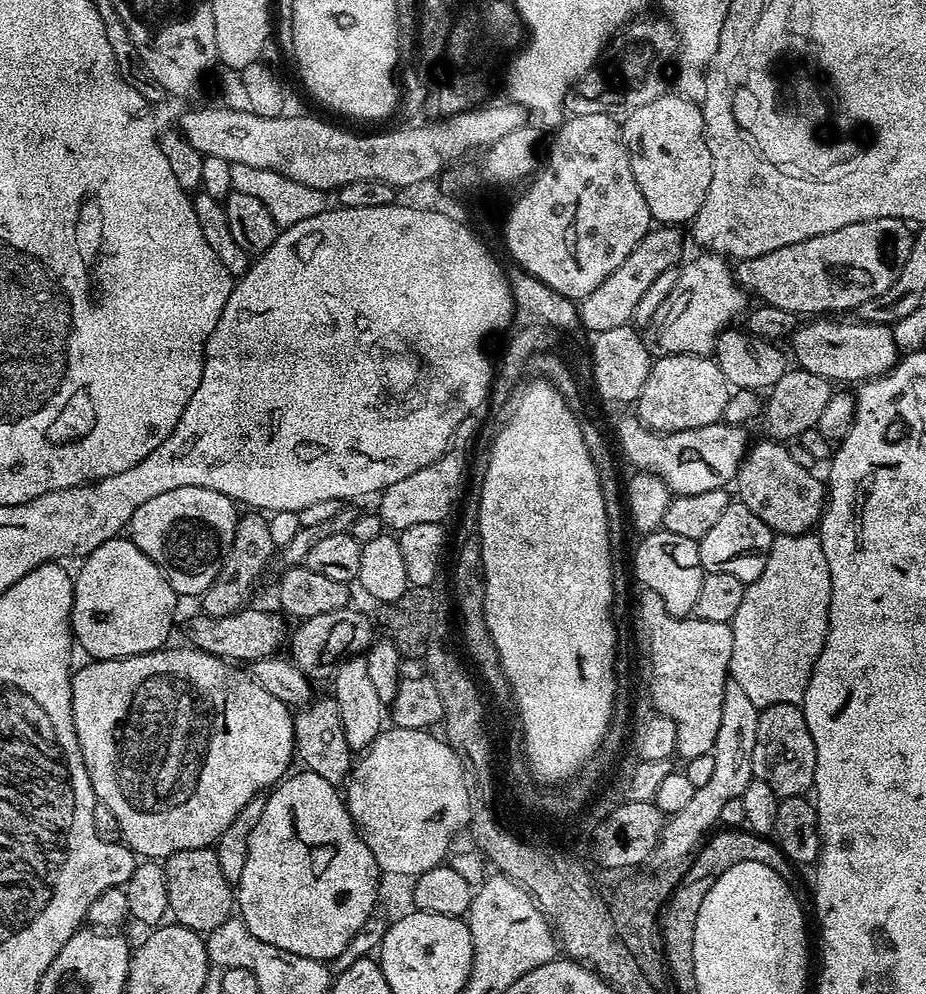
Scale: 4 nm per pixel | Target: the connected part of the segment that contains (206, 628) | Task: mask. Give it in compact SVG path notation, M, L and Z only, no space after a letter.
M249 606L225 616L192 616L184 624L184 632L188 635L187 643L206 654L229 662L251 662L275 656L281 651L283 644L285 647L290 628L289 625L284 625L283 619L285 617L279 611L267 612L264 608Z

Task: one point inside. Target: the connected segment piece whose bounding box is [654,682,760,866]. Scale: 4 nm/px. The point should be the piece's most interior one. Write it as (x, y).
(733, 751)

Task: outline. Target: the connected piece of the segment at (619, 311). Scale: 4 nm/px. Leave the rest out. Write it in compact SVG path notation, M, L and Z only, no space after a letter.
M656 226L653 227L634 246L630 258L622 262L603 282L594 286L590 294L583 296L578 301L578 320L581 325L585 324L589 328L589 333L595 334L602 330L614 330L614 326L622 326L632 320L634 306L638 306L638 301L642 299L642 294L662 274L665 270L677 267L681 263L680 255L684 252L684 236L679 227L676 226Z

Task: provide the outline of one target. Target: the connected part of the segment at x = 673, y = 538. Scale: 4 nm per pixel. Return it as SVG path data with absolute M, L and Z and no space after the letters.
M663 530L649 532L641 540L644 541L637 546L632 556L632 568L636 571L639 587L654 590L654 594L662 598L666 610L670 610L672 616L691 617L705 573L699 543L690 538L682 538L682 534L670 534Z

